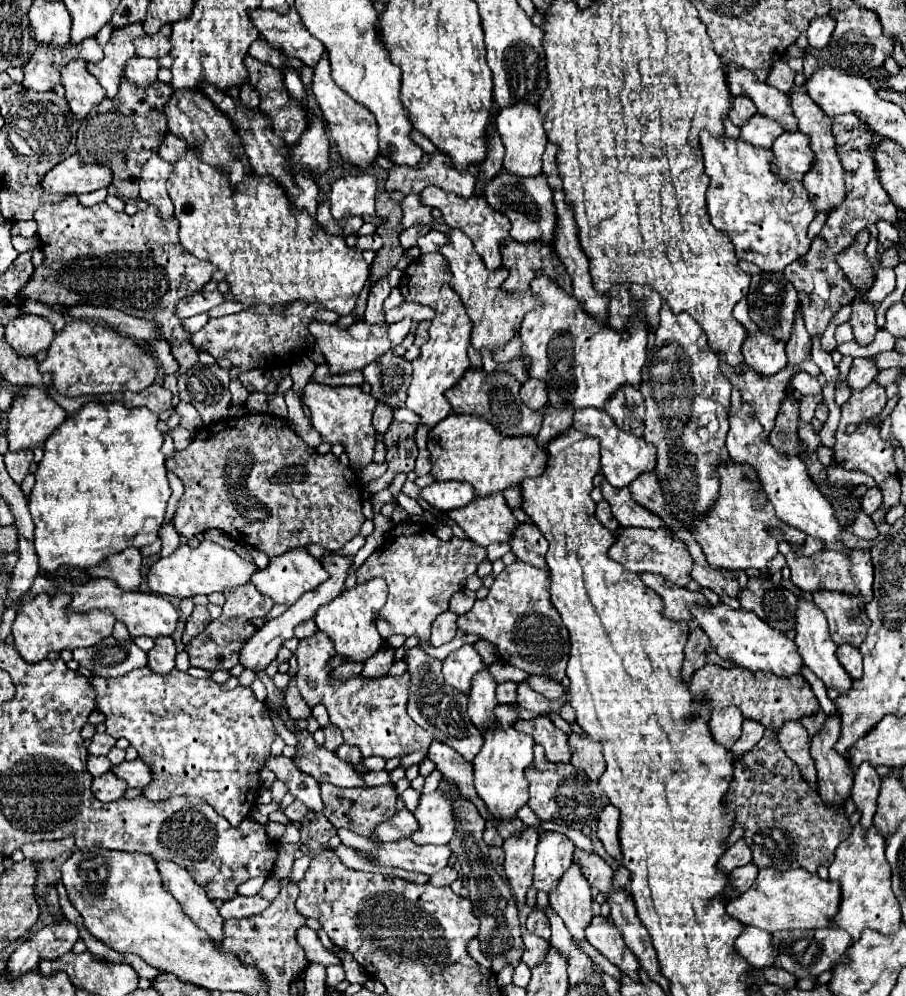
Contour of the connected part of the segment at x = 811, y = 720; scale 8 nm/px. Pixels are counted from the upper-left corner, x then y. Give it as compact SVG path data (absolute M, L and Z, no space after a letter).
M820 709L816 715L812 715L812 717L804 717L804 719L800 719L800 723L808 729L808 733L810 735L814 735L816 731L820 731L820 727L824 725L824 721L826 721L826 713Z

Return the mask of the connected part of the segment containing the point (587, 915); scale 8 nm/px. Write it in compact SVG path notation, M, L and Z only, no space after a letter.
M576 863L568 871L564 871L564 879L560 879L560 887L550 895L552 909L562 917L574 939L584 939L584 929L592 921L592 893L590 885L584 879L584 873Z

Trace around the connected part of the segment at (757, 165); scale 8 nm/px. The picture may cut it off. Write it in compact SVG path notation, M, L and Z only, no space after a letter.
M708 131L700 133L700 147L704 153L706 175L710 177L710 189L706 195L708 213L712 223L716 223L716 227L724 231L734 243L736 257L758 265L762 271L784 271L786 265L800 259L800 255L804 255L810 247L806 231L812 219L816 217L816 211L812 211L812 201L808 199L808 191L804 191L804 185L784 183L782 179L776 179L776 173L772 173L770 169L772 161L770 149L752 147L742 139L730 139L726 135L716 139L716 135Z

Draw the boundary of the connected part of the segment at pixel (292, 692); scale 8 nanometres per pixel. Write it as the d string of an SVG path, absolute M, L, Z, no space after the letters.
M294 683L290 685L290 689L286 693L286 709L288 709L288 715L294 721L298 721L298 719L310 719L310 715L312 715L310 707L304 703L304 699L300 697L300 693L298 693L298 689L296 689Z

